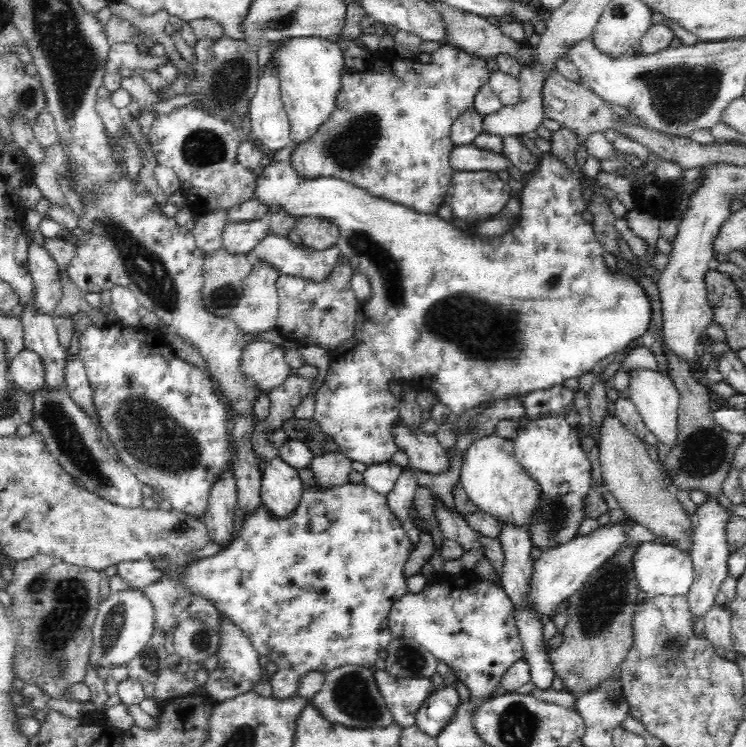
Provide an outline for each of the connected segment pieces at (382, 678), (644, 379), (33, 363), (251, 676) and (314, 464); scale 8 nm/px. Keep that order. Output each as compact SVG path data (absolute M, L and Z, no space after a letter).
M386 669L375 670L372 677L394 722L402 729L415 725L415 716L420 704L428 695L434 693L430 679L395 677Z
M631 370L629 400L634 403L640 413L645 427L656 436L658 443L668 450L676 446L678 440L677 416L680 402L680 393L676 385L663 372L656 370Z
M26 347L9 362L7 372L9 384L22 388L28 394L30 390L36 390L45 384L45 368L40 355Z
M222 615L220 621L218 664L216 670L209 673L203 688L210 699L222 703L243 695L244 692L252 691L260 681L263 681L266 671L260 666L261 655L256 652L250 639L244 636L244 633L226 615Z
M330 452L312 456L308 468L312 471L314 487L316 489L329 489L333 486L350 483L353 460L347 458L342 452Z

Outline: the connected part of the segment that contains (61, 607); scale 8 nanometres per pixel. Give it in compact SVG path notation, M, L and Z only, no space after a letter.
M34 555L13 563L13 579L5 585L12 596L12 606L6 609L16 635L13 671L15 676L28 684L39 686L51 698L61 698L74 684L83 682L91 649L92 625L100 602L99 571L77 567L54 555Z

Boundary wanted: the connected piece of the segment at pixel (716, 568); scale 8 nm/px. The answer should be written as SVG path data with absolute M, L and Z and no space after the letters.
M706 494L706 500L696 506L697 526L693 532L693 547L691 559L695 577L688 591L687 597L693 619L703 617L716 603L716 592L721 588L722 581L729 575L727 560L730 556L726 528L730 516L728 511L721 505L721 502L713 496Z

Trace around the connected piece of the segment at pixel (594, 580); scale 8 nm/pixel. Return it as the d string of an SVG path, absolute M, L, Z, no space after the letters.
M638 544L622 546L610 560L592 572L579 591L569 597L566 610L569 620L563 628L563 641L556 650L549 651L549 659L565 690L575 697L611 679L631 649L632 620L637 607L636 594L639 592L632 560Z

